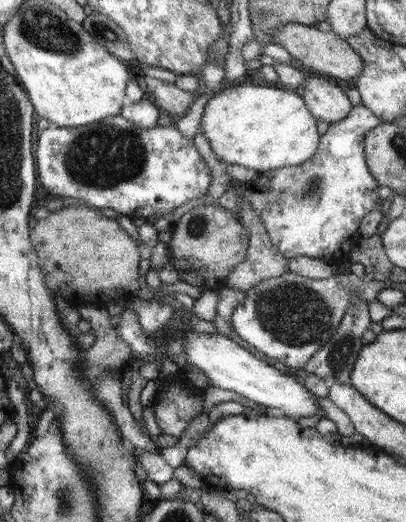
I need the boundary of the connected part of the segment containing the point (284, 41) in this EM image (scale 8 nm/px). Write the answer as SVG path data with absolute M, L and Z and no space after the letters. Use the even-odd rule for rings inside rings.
M287 23L274 30L272 34L278 39L278 45L282 45L292 56L292 60L300 61L301 67L308 67L311 71L322 75L346 80L358 76L363 71L365 62L359 53L356 53L354 46L331 30L322 30L311 25Z

